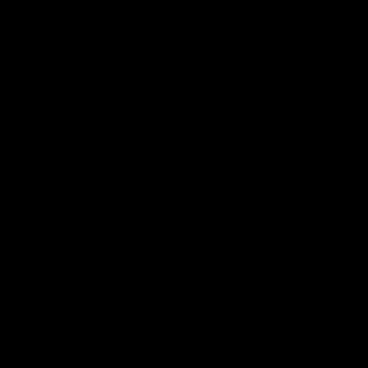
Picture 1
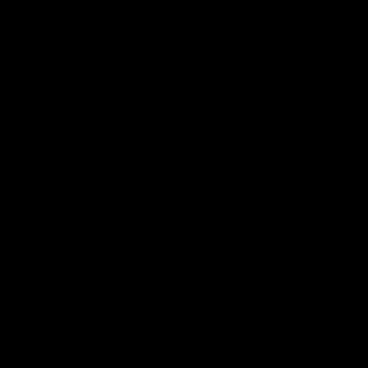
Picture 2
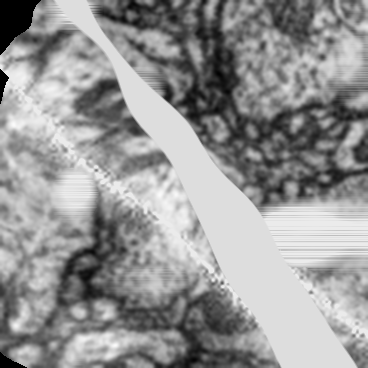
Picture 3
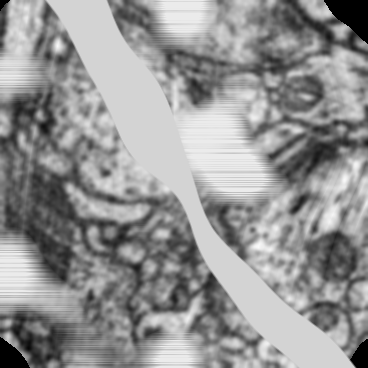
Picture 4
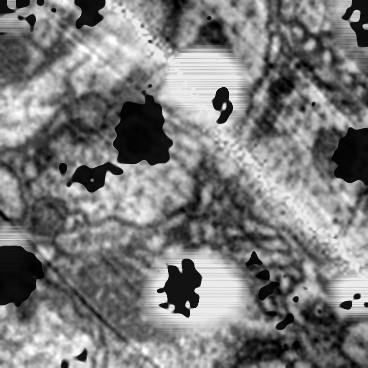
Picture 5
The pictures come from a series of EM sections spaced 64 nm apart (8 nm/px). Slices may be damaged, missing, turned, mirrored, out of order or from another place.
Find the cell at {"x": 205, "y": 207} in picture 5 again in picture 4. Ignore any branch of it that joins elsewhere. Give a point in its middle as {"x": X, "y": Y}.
{"x": 86, "y": 207}

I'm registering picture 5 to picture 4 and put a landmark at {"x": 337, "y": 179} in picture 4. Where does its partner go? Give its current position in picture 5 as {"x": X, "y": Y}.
{"x": 292, "y": 122}

